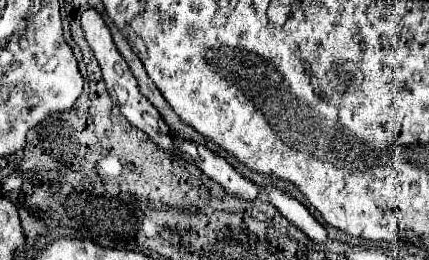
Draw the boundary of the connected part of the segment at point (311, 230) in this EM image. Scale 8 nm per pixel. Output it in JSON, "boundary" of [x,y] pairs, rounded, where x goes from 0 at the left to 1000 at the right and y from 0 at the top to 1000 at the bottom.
{"boundary":[[[622,727],[622,750],[632,765],[632,781],[706,896],[716,904],[725,927],[753,935],[762,919],[762,896],[753,881],[753,865],[716,812],[716,796],[706,796],[692,765],[678,765],[669,742],[650,735],[650,727]]]}

